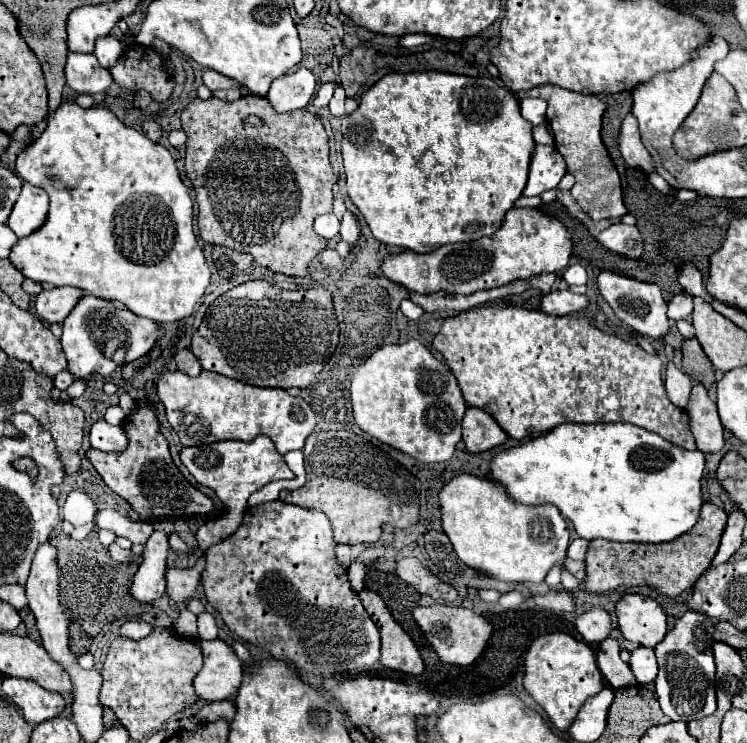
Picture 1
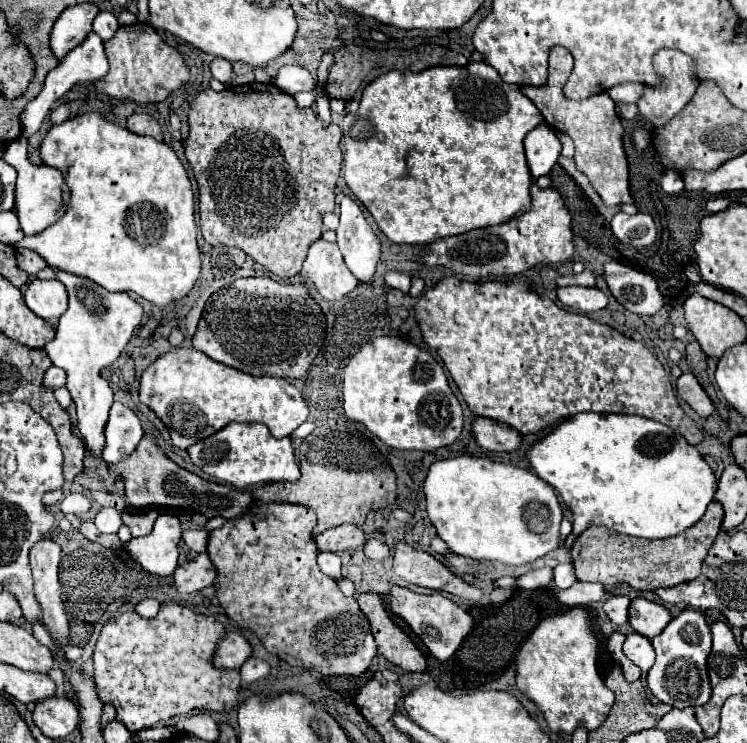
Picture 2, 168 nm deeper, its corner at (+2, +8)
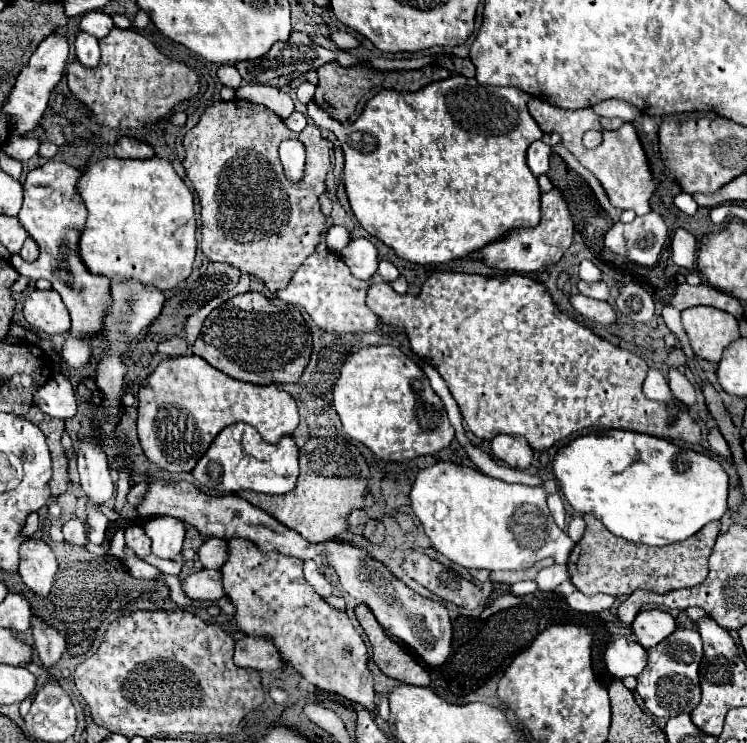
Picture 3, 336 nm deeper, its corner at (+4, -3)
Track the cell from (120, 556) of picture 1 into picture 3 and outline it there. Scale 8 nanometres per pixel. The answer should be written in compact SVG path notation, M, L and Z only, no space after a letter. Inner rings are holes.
M72 519L63 525L64 540L79 546L84 546L87 541L86 525L78 519Z

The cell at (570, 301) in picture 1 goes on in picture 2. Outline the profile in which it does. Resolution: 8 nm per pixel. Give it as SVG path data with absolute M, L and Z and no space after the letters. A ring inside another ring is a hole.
M567 286L567 288L559 288L557 296L563 304L571 306L577 312L589 314L589 312L597 312L603 310L607 306L607 296L599 290L599 288L585 288L585 286Z

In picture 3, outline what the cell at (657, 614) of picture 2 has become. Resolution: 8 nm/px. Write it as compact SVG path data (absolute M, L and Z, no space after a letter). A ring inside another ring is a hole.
M649 609L639 611L631 627L637 635L637 643L641 643L645 649L651 649L675 631L675 619L667 611Z

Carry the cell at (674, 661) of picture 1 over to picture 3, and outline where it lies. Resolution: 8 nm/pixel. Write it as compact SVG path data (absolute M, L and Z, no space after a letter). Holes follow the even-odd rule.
M677 629L647 653L649 663L637 677L637 693L645 701L645 707L659 719L669 719L679 713L691 713L701 703L699 663L703 657L703 641L699 633L695 629Z

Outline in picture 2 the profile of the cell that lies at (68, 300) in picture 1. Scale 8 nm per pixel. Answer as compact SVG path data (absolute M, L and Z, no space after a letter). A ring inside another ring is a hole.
M31 280L25 302L43 320L59 318L67 310L67 290L59 280Z

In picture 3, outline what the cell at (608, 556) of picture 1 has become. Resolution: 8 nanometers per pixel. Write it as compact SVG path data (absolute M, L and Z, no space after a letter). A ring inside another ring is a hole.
M585 515L585 535L573 547L567 567L573 571L569 575L571 583L585 595L607 593L613 597L631 595L637 589L647 589L653 593L669 593L673 589L695 587L707 577L707 559L715 545L715 539L721 529L721 521L707 523L693 539L685 539L685 543L673 543L667 547L649 547L631 543L611 535L603 523L591 515Z

